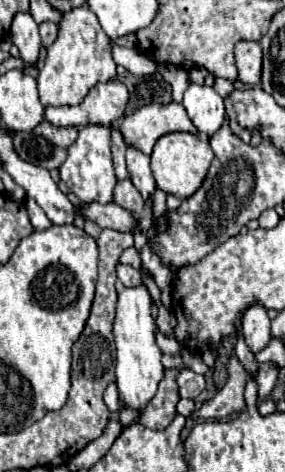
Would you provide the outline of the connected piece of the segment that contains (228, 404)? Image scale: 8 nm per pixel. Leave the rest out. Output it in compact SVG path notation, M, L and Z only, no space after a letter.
M232 354L230 362L228 362L228 380L224 384L224 388L220 392L216 392L216 396L202 404L200 410L196 410L192 416L196 418L228 418L236 412L240 412L244 408L244 388L248 384L248 372L246 368L240 364L240 360Z

